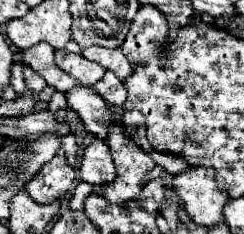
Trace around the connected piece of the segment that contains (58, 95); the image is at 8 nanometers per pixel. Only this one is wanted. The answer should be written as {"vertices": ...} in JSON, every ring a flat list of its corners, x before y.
{"vertices":[[56,91,48,103,48,110,52,111,52,113,56,115,56,119,58,119,58,121,64,121,64,119,66,119,66,115,68,115,67,108,68,104,65,93]]}

